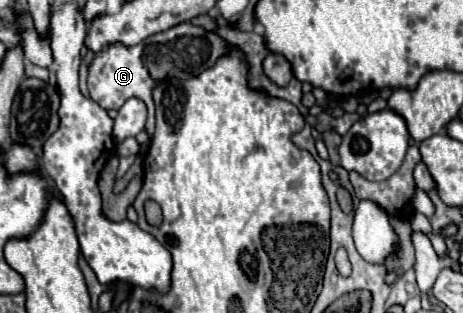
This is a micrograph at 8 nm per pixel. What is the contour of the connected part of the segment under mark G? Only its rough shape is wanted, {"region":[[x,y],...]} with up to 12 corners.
{"region":[[111,45],[93,57],[89,95],[103,109],[127,99],[147,103],[153,133],[153,87],[135,47]]}

